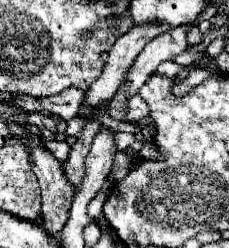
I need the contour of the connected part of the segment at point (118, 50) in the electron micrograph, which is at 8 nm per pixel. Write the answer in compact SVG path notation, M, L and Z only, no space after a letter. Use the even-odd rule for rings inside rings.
M136 27L136 31L128 31L120 39L116 39L102 75L92 83L84 99L92 107L92 111L96 111L100 103L106 103L114 97L120 83L124 81L124 75L130 71L144 45L168 29L170 27Z

